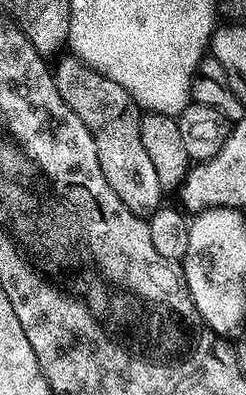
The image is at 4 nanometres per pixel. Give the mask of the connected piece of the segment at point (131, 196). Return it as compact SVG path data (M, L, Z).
M61 54L59 56L61 59L54 63L58 93L62 97L62 101L66 101L66 105L70 105L70 109L74 109L74 113L78 113L78 117L82 117L82 125L86 125L86 129L90 129L90 133L94 137L94 145L98 149L98 159L102 165L102 171L106 173L110 187L118 193L118 197L122 197L122 201L131 211L137 213L155 211L162 203L162 199L160 199L162 184L158 181L158 172L155 171L154 164L151 163L150 157L142 145L141 108L134 102L131 93L122 89L122 85L111 76L104 75L103 72L92 67L91 64L85 63L77 55L64 54Z

